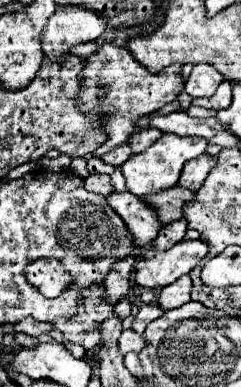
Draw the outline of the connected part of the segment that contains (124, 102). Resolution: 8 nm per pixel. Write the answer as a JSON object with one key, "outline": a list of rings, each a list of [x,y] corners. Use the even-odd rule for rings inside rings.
{"outline":[[[103,42],[97,46],[97,52],[85,58],[83,78],[79,86],[79,94],[75,96],[75,106],[79,112],[95,112],[101,118],[101,126],[105,132],[105,142],[93,152],[97,158],[113,150],[115,146],[125,144],[137,128],[137,118],[149,116],[161,110],[165,104],[173,102],[183,90],[183,76],[179,64],[167,66],[159,74],[151,74],[145,66],[141,66],[127,48],[119,48],[113,42]]]}

